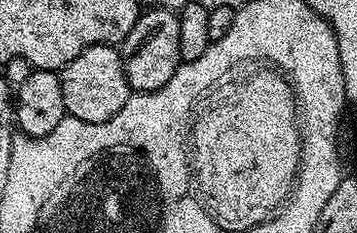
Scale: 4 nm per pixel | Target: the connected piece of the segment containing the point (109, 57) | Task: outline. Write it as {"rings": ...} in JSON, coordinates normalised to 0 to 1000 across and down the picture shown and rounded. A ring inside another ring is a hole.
{"rings":[[[246,197],[210,258],[165,300],[176,378],[182,485],[196,506],[246,524],[297,524],[356,446],[364,412],[361,348],[345,309],[339,223],[328,197]]]}

